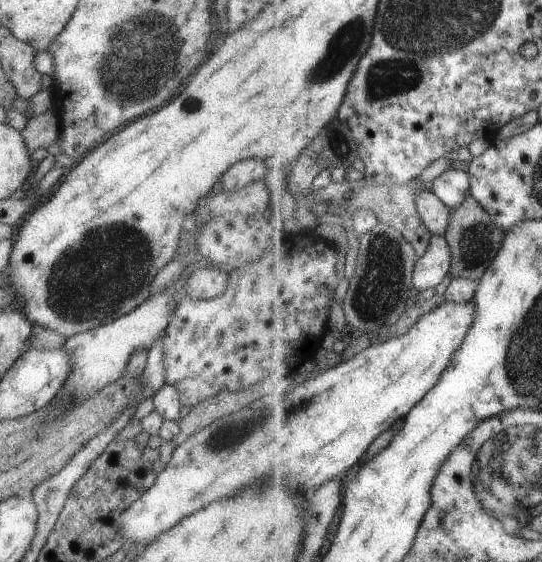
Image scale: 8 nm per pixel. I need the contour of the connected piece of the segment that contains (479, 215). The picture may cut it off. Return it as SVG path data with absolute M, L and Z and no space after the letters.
M471 194L467 195L462 206L451 210L451 220L445 233L453 251L451 275L453 278L463 277L479 283L499 254L507 233Z

